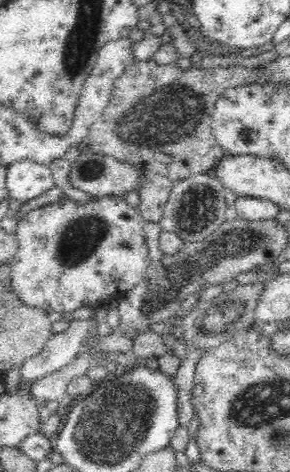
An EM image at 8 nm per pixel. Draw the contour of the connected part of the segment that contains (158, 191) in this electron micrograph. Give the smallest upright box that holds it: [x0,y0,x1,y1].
[78,58,265,223]

